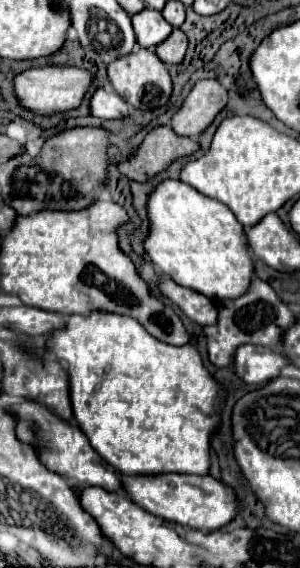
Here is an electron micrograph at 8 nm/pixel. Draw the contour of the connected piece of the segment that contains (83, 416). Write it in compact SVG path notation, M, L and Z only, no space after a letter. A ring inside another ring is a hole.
M90 311L88 315L68 315L64 327L56 329L48 339L44 341L44 349L50 355L56 355L58 359L68 363L68 389L70 389L70 403L74 411L74 419L78 427L84 431L88 437L92 449L108 461L116 471L122 471L126 475L132 473L196 473L196 475L206 475L210 467L210 457L208 457L208 439L212 429L216 427L218 413L216 413L216 403L220 401L220 385L210 377L206 367L202 365L202 359L198 351L192 345L184 347L172 347L168 343L162 343L154 339L136 319L126 317L126 315L116 315L112 311Z

